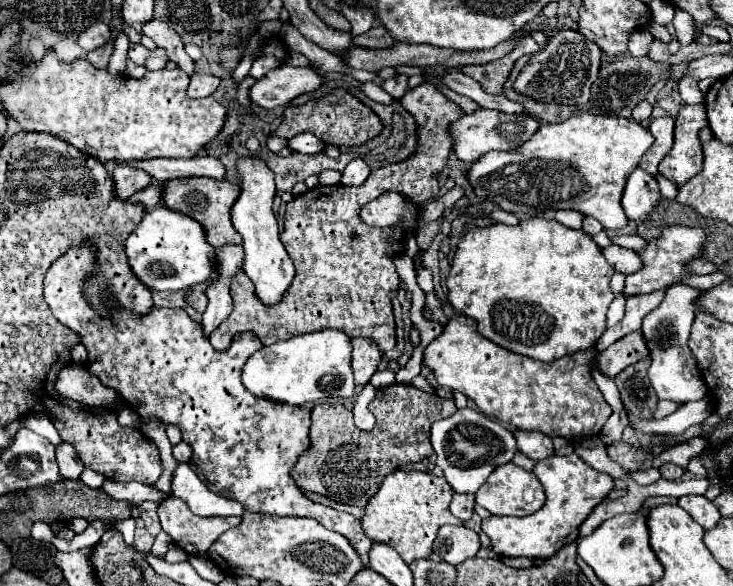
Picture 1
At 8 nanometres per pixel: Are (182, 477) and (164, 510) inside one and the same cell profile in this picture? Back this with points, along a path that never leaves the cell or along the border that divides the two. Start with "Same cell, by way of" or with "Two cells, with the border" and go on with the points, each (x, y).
Two cells, with the border (170, 495), (180, 498), (183, 502), (185, 502), (185, 504), (187, 504), (189, 510), (193, 512), (193, 514), (196, 514), (197, 516), (242, 517)

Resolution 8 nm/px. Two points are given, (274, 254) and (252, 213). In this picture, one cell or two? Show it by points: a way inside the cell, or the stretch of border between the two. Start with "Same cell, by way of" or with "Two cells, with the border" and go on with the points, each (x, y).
Same cell, by way of (261, 219)

